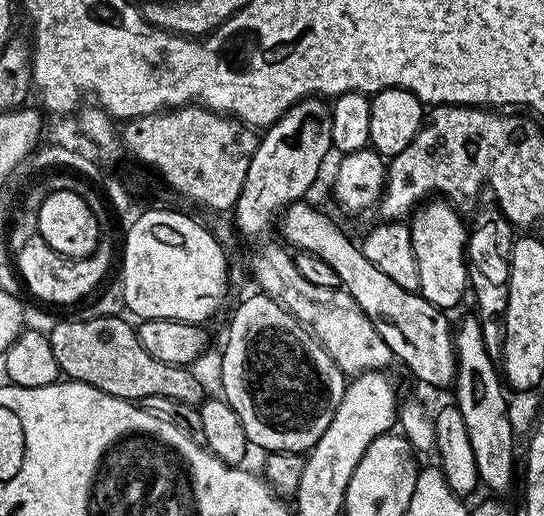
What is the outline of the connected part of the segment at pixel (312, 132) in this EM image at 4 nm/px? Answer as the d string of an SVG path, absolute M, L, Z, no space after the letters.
M321 97L301 100L275 120L262 135L265 136L260 136L257 149L247 165L241 196L231 209L231 219L236 230L245 235L267 234L290 203L306 198L309 186L316 181L321 171L321 162L329 146L335 143L331 130L331 111L326 100Z

